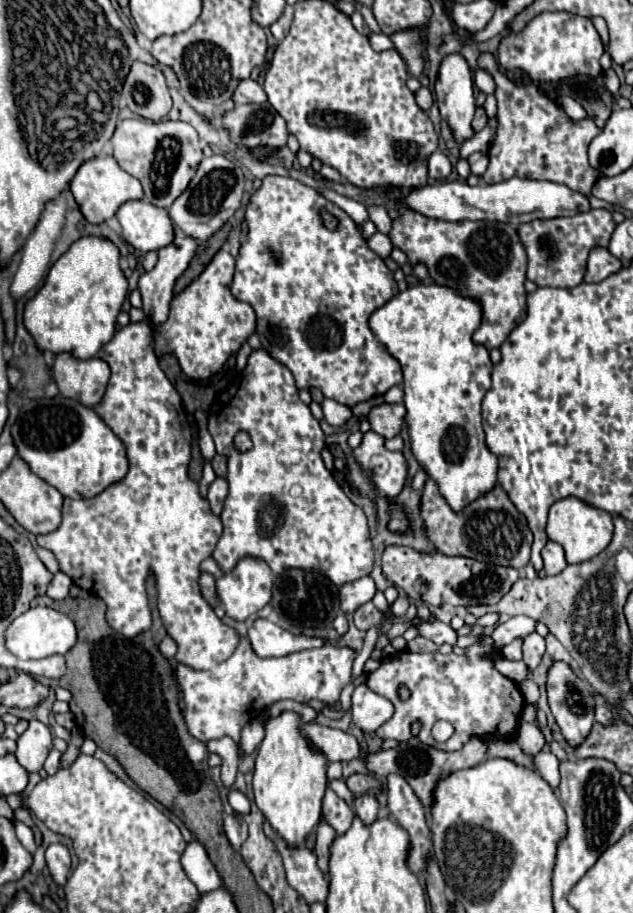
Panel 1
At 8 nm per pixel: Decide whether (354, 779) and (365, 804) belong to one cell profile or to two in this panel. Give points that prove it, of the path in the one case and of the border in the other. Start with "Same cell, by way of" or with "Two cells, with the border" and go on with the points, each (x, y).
Two cells, with the border (357, 796), (360, 796), (362, 793), (368, 791), (376, 792)

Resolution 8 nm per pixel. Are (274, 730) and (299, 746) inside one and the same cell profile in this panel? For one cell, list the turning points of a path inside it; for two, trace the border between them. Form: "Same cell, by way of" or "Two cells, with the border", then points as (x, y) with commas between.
Same cell, by way of (300, 745)

